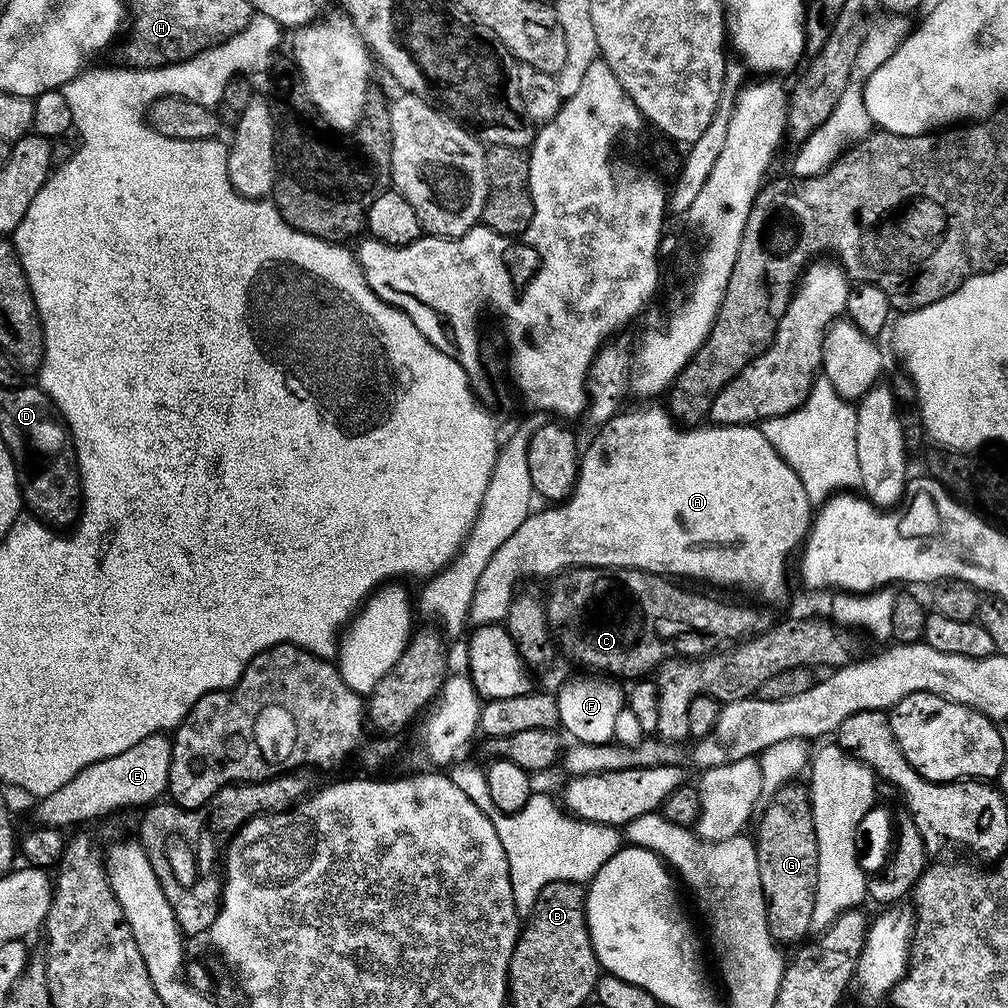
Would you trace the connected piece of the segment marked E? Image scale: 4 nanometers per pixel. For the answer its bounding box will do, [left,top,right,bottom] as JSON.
[36,734,172,830]

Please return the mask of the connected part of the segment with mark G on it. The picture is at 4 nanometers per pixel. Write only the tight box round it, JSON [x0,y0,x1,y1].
[754,782,818,946]

